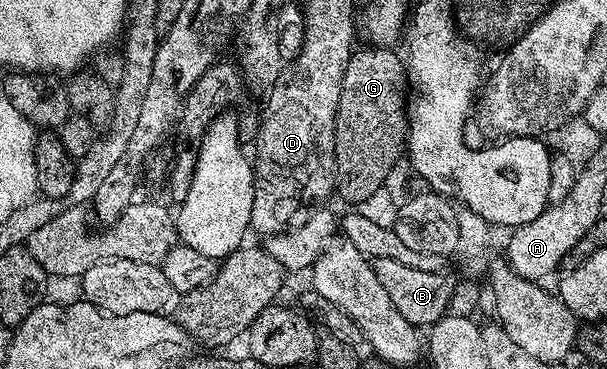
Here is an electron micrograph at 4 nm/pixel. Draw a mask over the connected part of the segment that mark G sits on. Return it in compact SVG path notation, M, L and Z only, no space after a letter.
M389 46L358 47L347 62L343 90L339 98L338 117L349 119L349 141L337 141L336 195L359 206L363 198L375 194L393 172L397 159L407 148L407 68Z

